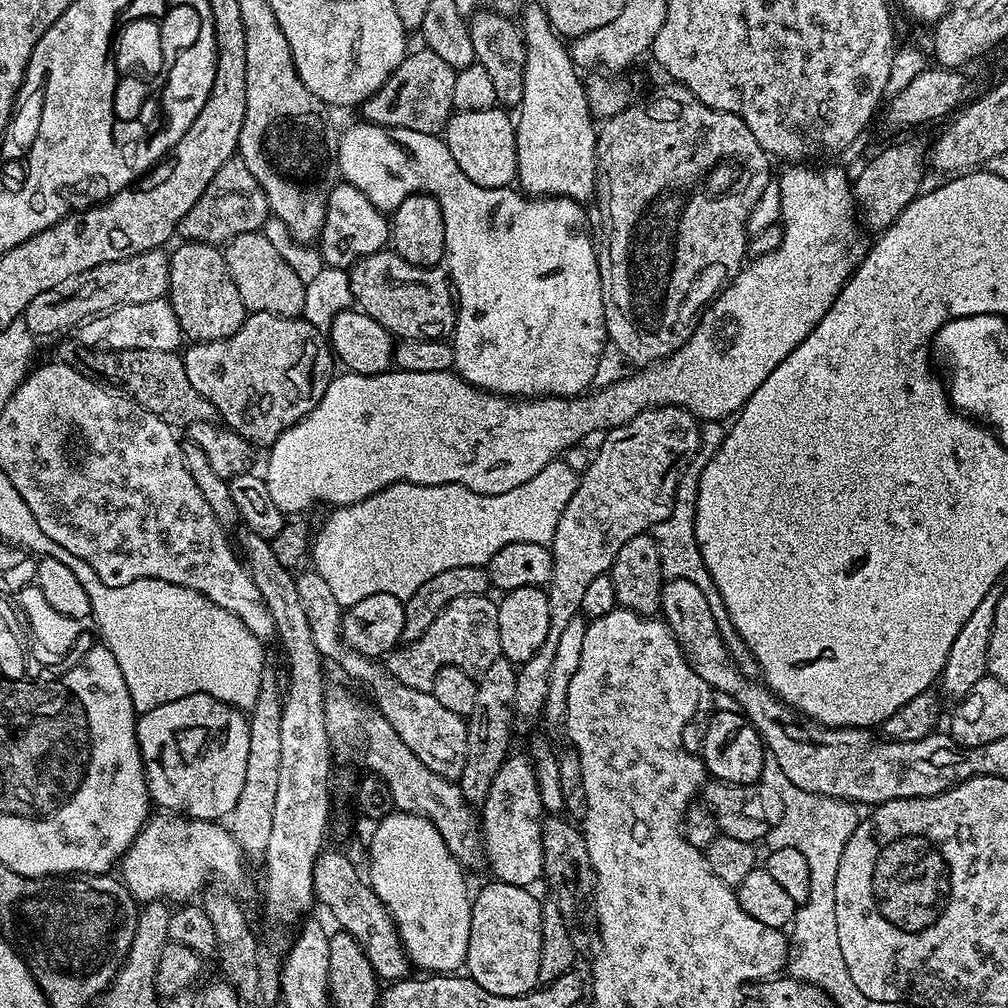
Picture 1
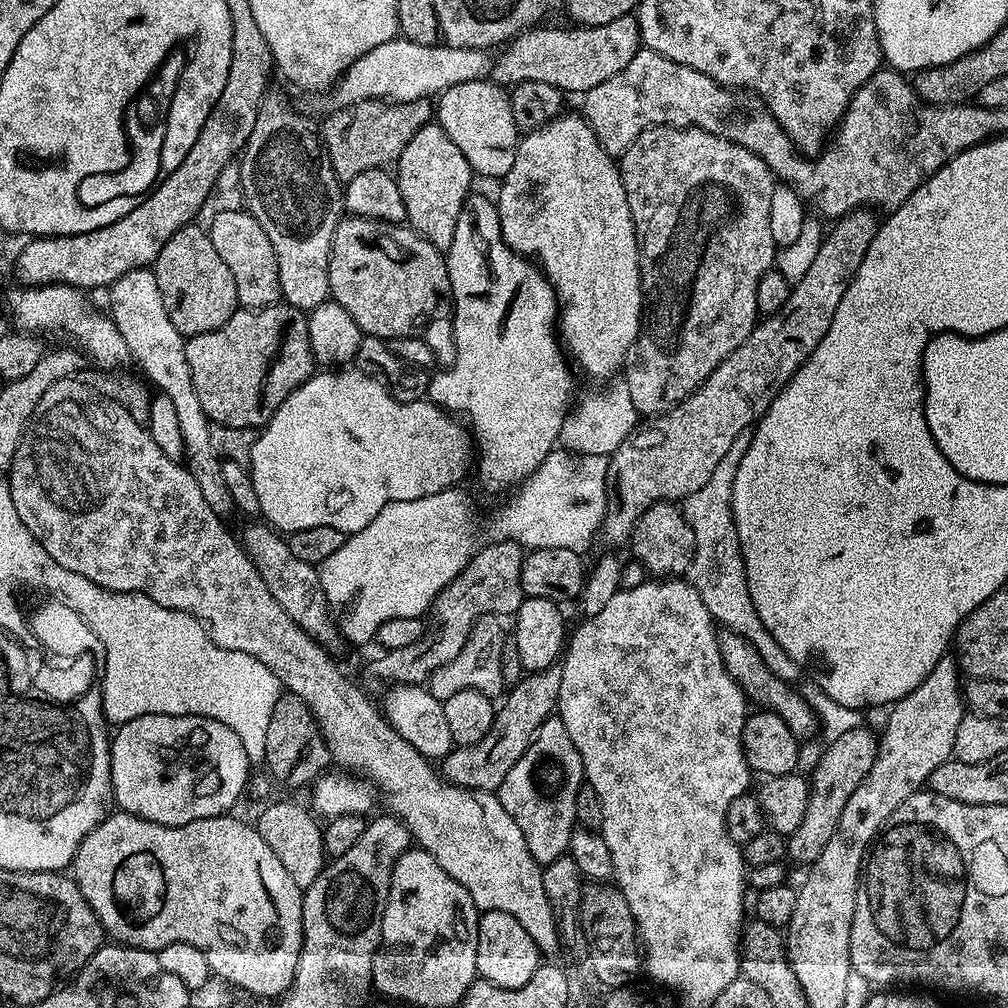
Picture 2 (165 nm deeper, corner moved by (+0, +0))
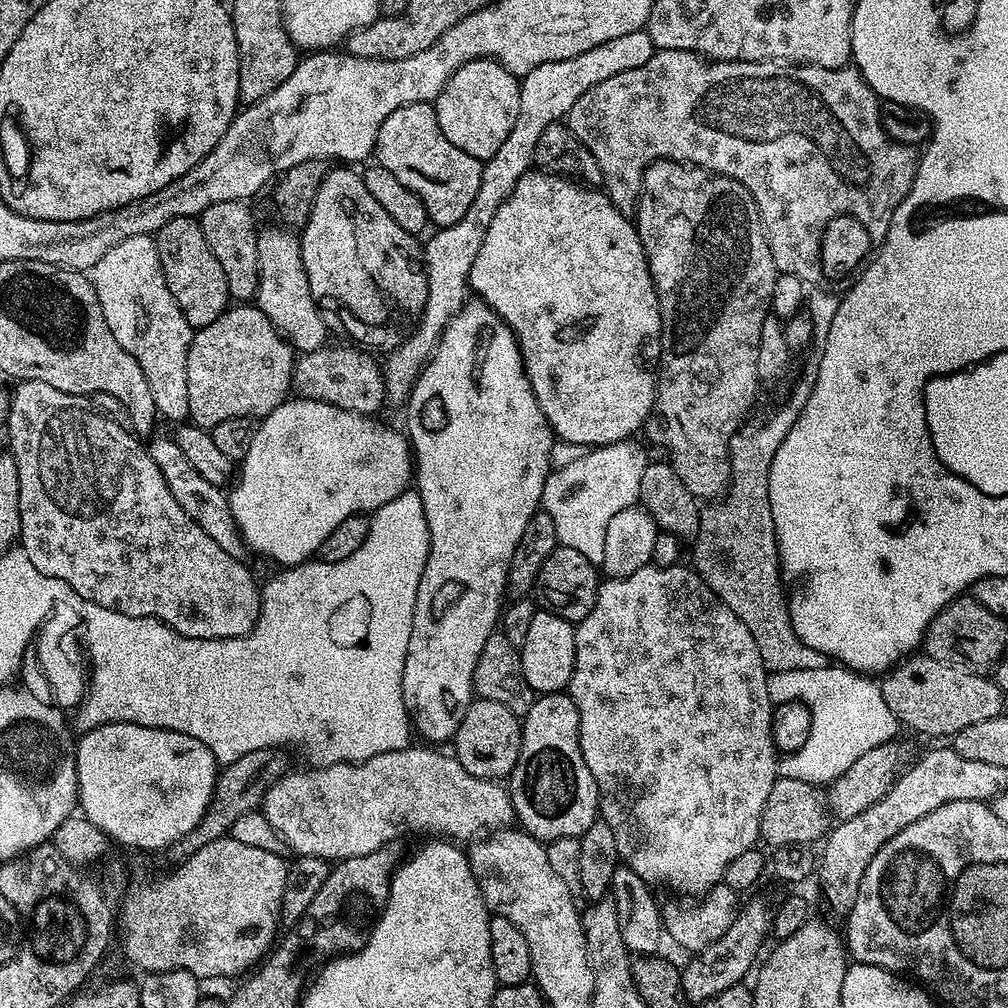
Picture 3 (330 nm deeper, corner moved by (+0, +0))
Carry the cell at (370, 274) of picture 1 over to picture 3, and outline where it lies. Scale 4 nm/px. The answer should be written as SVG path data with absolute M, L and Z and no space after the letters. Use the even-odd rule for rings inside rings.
M333 167L321 180L308 221L299 233L302 262L310 282L310 294L316 299L327 327L332 329L341 324L357 340L353 340L357 345L368 350L381 348L381 353L387 354L408 339L420 320L428 297L428 275L424 272L421 241L402 230L402 226L378 206L370 190L366 190L363 175L352 168L355 167ZM340 304L348 311L348 316L341 320Z

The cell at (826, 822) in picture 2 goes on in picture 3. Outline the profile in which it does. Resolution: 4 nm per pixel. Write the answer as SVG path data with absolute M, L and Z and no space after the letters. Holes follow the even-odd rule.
M752 900L748 905L741 907L736 913L730 930L722 934L710 946L695 953L688 965L683 965L680 974L680 991L688 1000L689 1005L698 1006L706 1002L706 998L714 998L714 994L722 994L722 990L730 990L730 986L741 983L748 971L753 971L757 963L756 955L764 944L764 939L769 939L772 931L773 905L764 900Z

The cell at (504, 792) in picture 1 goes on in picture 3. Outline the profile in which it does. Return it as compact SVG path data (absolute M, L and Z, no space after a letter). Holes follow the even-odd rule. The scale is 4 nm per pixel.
M564 692L537 695L530 710L522 717L520 736L524 741L518 754L518 762L506 780L508 797L512 799L512 810L518 824L520 820L519 827L541 842L580 836L590 830L590 826L600 816L600 791L594 782L594 774L590 774L590 766L586 766L586 758L582 758L580 719L572 697Z

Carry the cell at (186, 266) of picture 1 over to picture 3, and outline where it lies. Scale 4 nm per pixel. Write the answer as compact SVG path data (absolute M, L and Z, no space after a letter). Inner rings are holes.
M195 216L170 218L166 226L155 232L154 239L166 286L174 302L178 302L178 310L182 310L192 329L210 326L210 322L214 322L214 318L218 318L229 307L230 297L226 274L222 274L222 265L206 243L206 234L202 234L199 219Z

